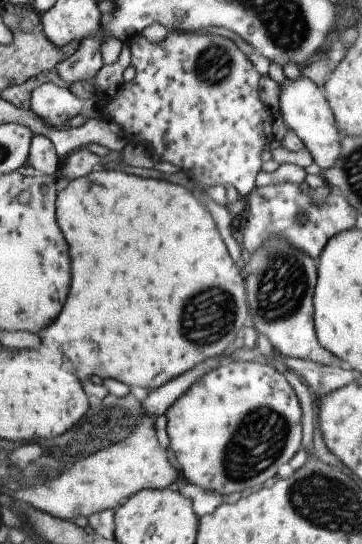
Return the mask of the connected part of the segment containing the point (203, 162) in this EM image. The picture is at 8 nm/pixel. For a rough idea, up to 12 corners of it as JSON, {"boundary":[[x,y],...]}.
{"boundary":[[233,40],[130,41],[99,100],[127,144],[205,188],[256,188],[273,146]]}

